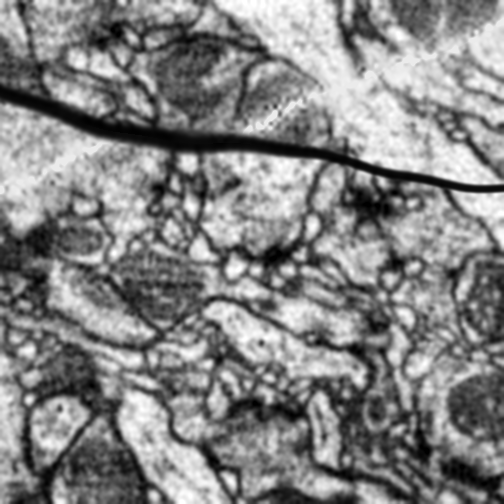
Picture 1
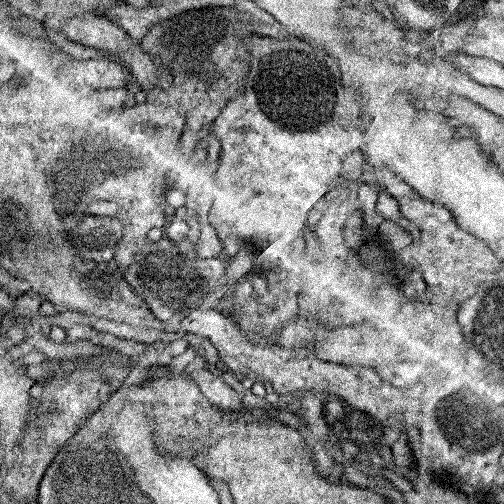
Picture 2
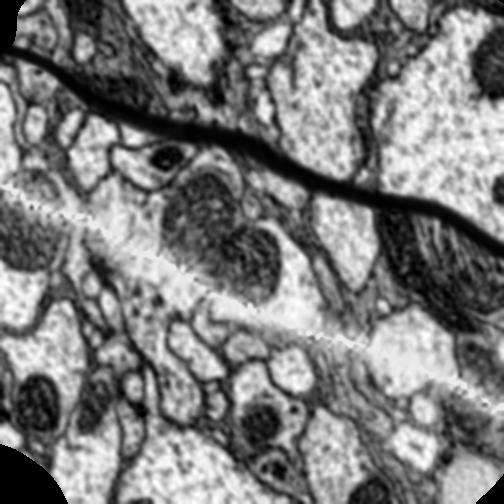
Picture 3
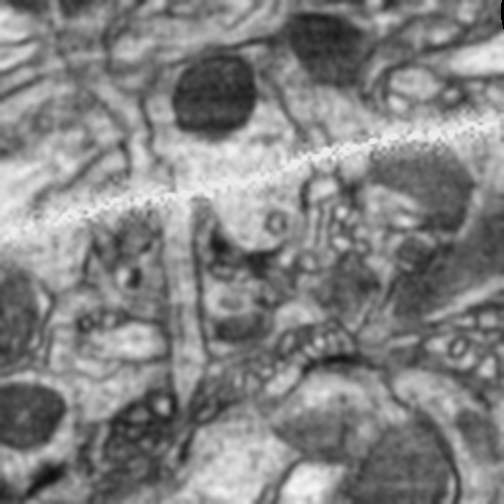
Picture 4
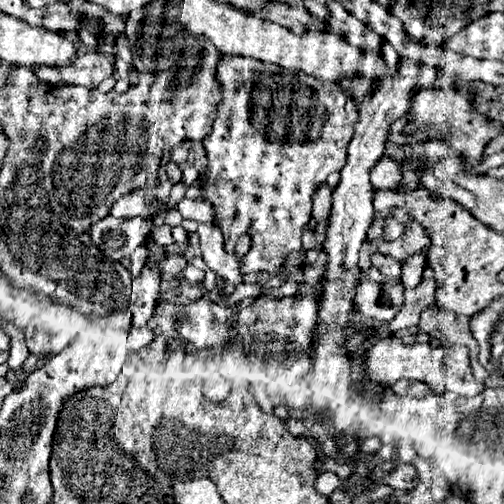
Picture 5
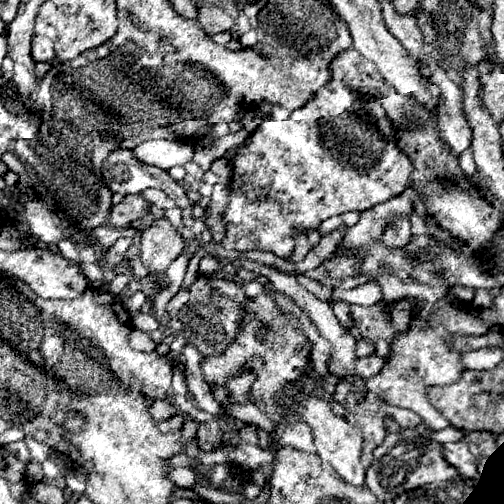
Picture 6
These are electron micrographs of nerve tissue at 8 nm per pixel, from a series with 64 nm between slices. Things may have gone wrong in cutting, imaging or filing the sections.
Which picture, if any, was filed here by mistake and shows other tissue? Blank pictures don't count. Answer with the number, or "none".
3

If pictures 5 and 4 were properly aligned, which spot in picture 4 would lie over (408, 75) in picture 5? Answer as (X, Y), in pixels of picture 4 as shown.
(91, 59)

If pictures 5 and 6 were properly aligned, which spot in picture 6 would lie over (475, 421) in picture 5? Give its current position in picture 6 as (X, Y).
(336, 500)

